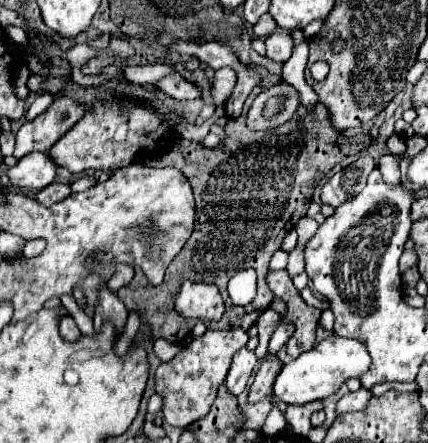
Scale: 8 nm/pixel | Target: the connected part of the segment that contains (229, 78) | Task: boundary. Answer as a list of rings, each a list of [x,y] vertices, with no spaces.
[[[223,67],[221,70],[215,70],[213,84],[211,84],[211,96],[215,105],[225,104],[227,98],[231,96],[235,86],[235,72],[229,67]]]

